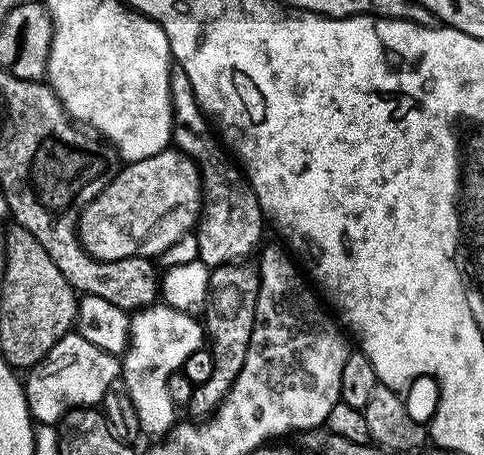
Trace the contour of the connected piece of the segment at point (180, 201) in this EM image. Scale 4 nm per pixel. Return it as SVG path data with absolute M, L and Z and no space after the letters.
M165 151L141 161L125 164L124 170L121 173L119 170L104 190L95 194L79 210L78 240L81 248L89 256L95 257L98 261L117 261L137 254L152 259L166 247L170 247L172 241L177 241L181 235L195 226L198 220L198 189L193 178L191 181L180 170L175 156L177 157L175 152Z

